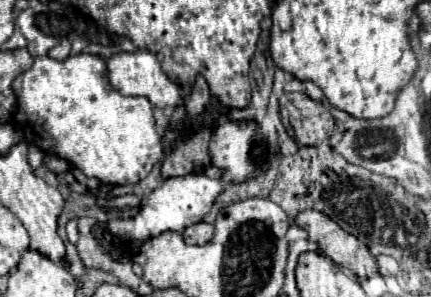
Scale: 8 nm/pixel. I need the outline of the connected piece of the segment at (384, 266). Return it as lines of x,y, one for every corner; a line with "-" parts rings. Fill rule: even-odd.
378,254
376,257
378,272
382,276
396,276
398,274
398,262
388,254

